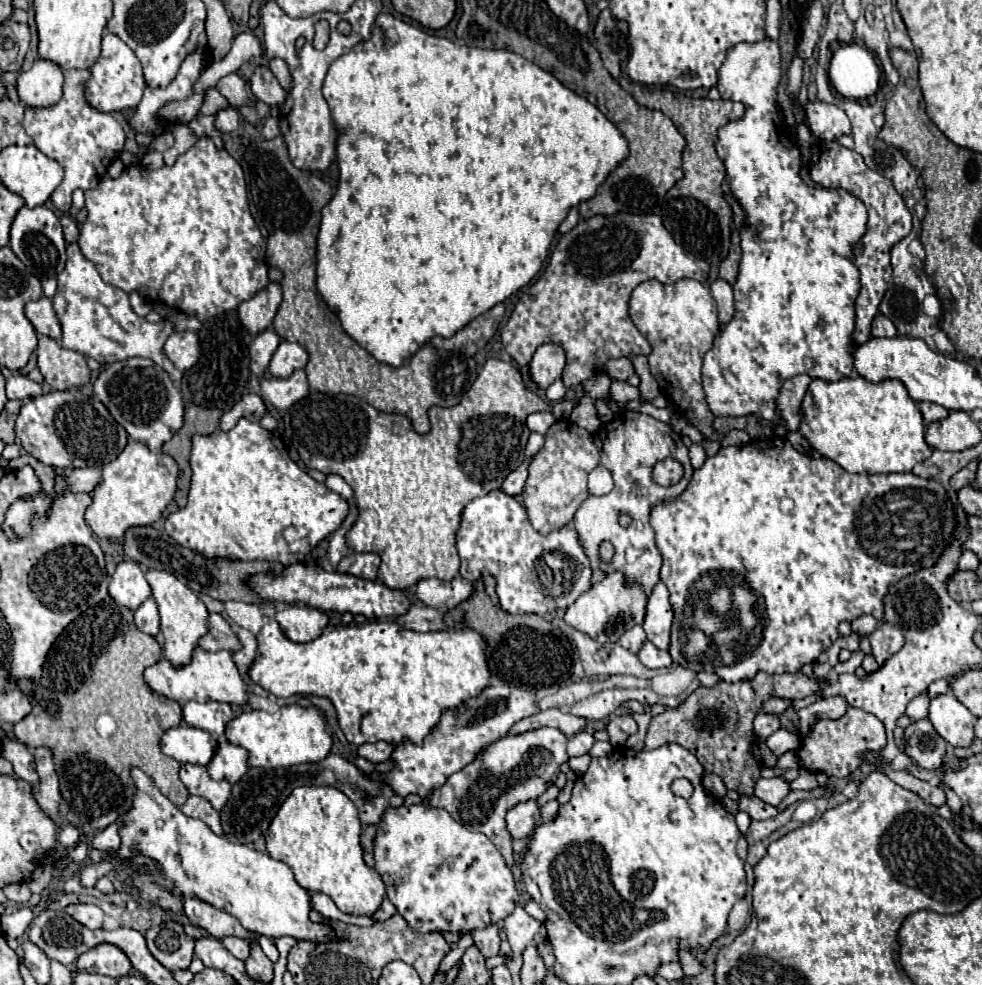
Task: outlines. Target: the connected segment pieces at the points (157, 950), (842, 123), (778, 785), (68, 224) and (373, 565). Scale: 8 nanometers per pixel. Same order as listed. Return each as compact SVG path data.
M164 921L146 931L150 953L168 969L188 969L194 957L194 939L184 933L182 923Z
M808 101L806 103L806 121L814 137L822 141L836 141L840 135L850 133L850 121L846 113L822 101Z
M780 775L772 779L760 779L756 783L756 797L768 805L778 805L788 795L788 791L788 783Z
M64 215L60 221L62 221L62 229L64 229L64 239L66 239L66 243L76 243L76 241L78 241L78 235L80 235L78 223L76 223L70 215Z
M352 553L341 560L337 569L341 573L350 573L350 575L374 581L378 567L380 567L378 553Z

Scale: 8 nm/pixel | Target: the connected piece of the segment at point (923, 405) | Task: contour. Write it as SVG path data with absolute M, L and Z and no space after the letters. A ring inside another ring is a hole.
M918 401L916 403L922 417L924 417L924 423L932 423L932 421L940 421L948 415L948 411L942 407L942 405L936 405L936 403L930 403L930 401Z

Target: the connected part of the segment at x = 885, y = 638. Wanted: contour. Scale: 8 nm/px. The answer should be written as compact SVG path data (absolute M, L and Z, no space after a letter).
M882 623L882 627L876 629L868 639L872 645L872 655L878 661L878 665L882 665L888 657L898 653L904 645L904 637L902 637L900 629L896 629L894 625L888 625L888 623Z

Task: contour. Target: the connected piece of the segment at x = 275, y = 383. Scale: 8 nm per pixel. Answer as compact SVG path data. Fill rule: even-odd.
M304 369L294 371L288 379L268 377L262 381L262 393L264 401L268 401L276 409L288 409L296 401L304 399L308 395L308 383Z

